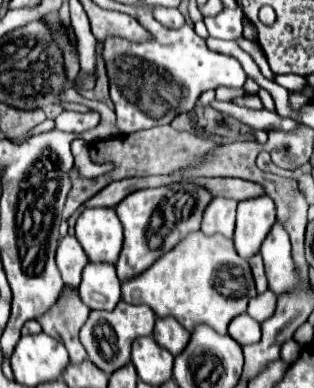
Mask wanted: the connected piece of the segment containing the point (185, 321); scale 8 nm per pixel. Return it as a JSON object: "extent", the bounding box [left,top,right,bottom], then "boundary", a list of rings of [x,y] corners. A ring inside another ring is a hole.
{"extent":[122,230,250,334],"boundary":[[[200,230],[192,232],[178,246],[160,256],[148,270],[138,274],[136,278],[124,280],[122,300],[128,304],[146,304],[158,318],[172,316],[190,332],[198,324],[208,324],[218,334],[226,334],[230,320],[246,312],[250,296],[226,298],[214,288],[214,276],[224,264],[246,266],[246,260],[236,254],[232,240],[224,236],[206,236]]]}

